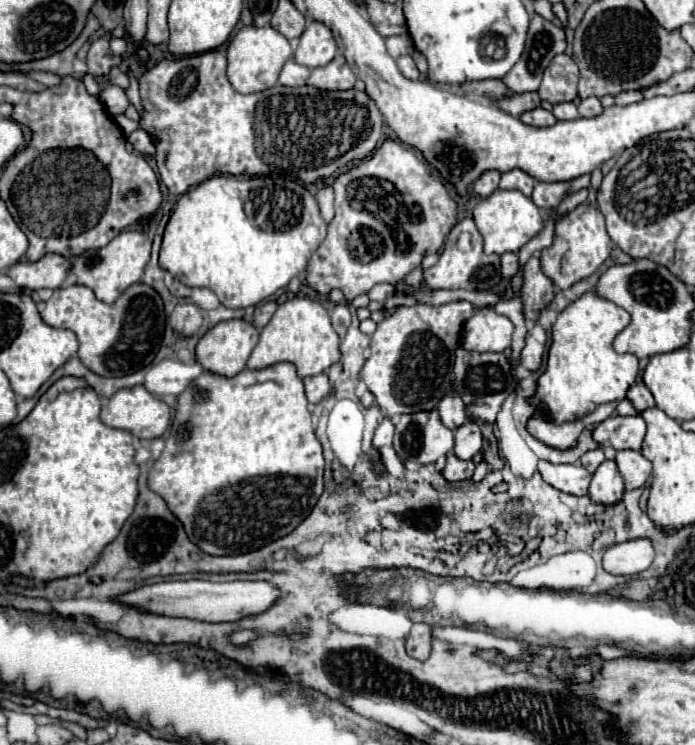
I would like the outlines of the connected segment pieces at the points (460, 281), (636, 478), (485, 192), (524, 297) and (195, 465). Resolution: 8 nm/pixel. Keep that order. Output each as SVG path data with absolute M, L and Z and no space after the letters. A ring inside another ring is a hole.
M463 219L451 229L445 241L445 247L439 255L439 261L431 269L427 269L423 277L429 289L469 289L469 291L497 291L499 289L501 291L501 283L503 283L499 255L483 253L483 237L477 231L473 219ZM461 235L469 235L469 245L465 249L459 247Z
M617 451L615 461L625 479L625 489L643 487L651 475L651 463L641 455L641 451Z
M487 171L479 177L479 181L475 181L473 191L481 197L489 197L499 185L499 171Z
M533 255L523 267L523 285L521 285L521 303L523 317L527 321L537 321L541 311L555 299L553 281L541 271L539 257Z
M275 363L275 365L269 365L265 369L257 369L257 371L245 369L235 377L221 377L217 373L211 373L211 371L203 371L177 397L173 425L165 437L165 449L163 449L163 455L171 455L171 457L161 455L153 463L153 467L149 471L149 489L159 493L167 501L169 509L179 517L179 521L187 529L189 539L199 549L203 549L209 555L249 553L249 551L265 547L271 541L277 541L277 539L289 535L311 513L311 509L315 507L317 499L323 493L323 449L321 449L321 443L315 437L315 431L311 427L311 413L309 413L307 405L309 403L307 403L305 391L303 391L303 379L297 375L295 365L291 365L291 363Z

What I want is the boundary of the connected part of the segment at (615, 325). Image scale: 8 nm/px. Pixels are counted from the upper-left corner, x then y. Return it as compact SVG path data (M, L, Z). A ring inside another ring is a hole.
M595 291L583 293L577 301L573 301L569 307L561 311L553 325L553 345L549 349L547 357L547 369L539 377L537 383L537 395L533 403L545 403L551 411L551 421L545 421L541 413L531 417L527 423L527 429L533 437L543 441L545 445L557 447L557 449L571 449L575 447L575 441L583 429L593 429L599 421L611 417L615 413L615 407L619 401L625 399L627 389L637 379L637 363L639 359L635 355L619 355L613 351L613 339L631 323L631 315L617 307L615 303L599 297Z

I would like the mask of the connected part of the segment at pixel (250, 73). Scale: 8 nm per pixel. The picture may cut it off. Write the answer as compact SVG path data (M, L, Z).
M249 25L249 27L243 27L231 39L231 43L227 47L227 59L229 59L227 77L229 77L231 85L233 85L233 89L239 91L239 93L265 91L265 89L271 89L277 83L281 67L291 57L293 57L293 49L291 49L287 37L283 37L271 25L265 25L265 27Z

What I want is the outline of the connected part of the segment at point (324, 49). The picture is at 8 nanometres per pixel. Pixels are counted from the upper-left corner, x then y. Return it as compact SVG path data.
M311 21L299 39L295 61L309 69L315 69L327 65L335 57L335 53L337 53L337 43L333 39L331 29L319 21Z

